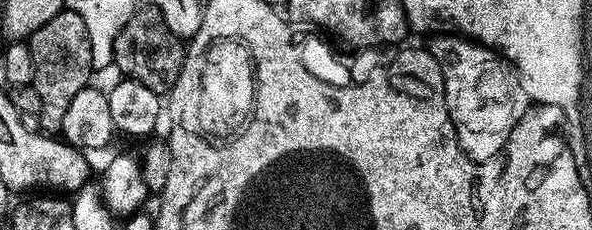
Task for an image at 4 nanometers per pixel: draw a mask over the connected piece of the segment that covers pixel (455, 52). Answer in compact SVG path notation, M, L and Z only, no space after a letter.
M434 35L429 38L428 52L436 59L442 72L446 105L450 109L450 118L458 136L458 146L466 152L471 161L484 162L495 160L504 149L504 142L520 123L528 108L528 90L518 75L518 70L511 65L501 52L489 49L485 44L471 41L461 35Z

